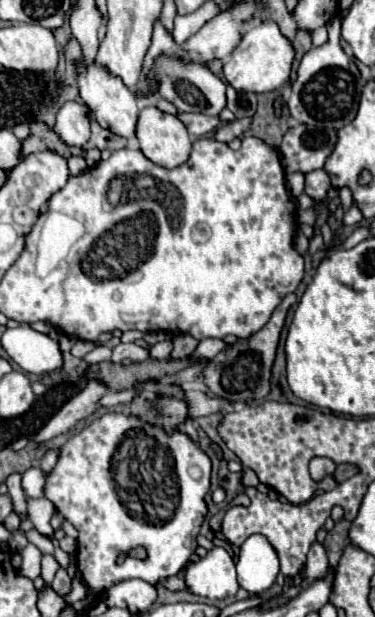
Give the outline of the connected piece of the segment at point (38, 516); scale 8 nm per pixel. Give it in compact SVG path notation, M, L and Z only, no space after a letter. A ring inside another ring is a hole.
M38 498L38 500L28 500L28 518L34 524L34 528L46 536L46 538L54 538L54 530L48 526L50 516L56 512L54 504L46 498Z

